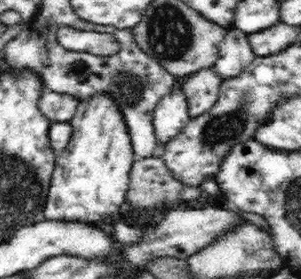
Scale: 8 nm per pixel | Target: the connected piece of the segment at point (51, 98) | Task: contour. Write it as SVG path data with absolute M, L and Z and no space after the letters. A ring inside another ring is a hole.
M45 89L37 99L37 109L50 123L69 123L77 108L77 100L67 94L58 94Z

